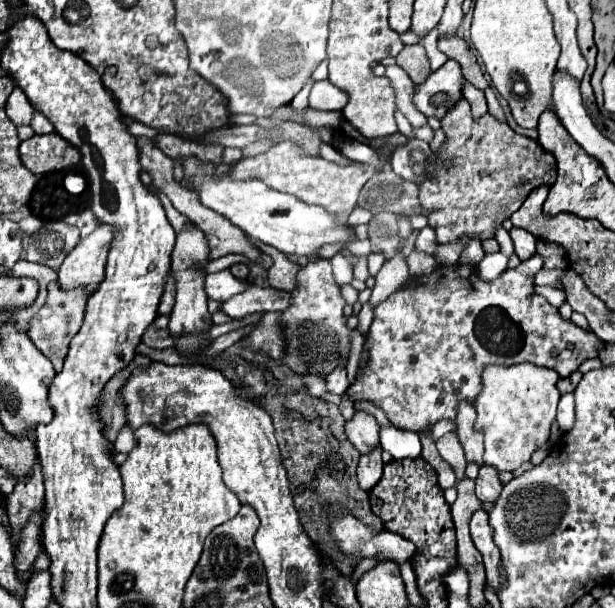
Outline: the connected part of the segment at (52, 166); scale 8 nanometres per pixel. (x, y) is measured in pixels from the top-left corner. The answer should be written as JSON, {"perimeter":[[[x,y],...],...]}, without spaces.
{"perimeter":[[[34,135],[20,143],[20,161],[34,175],[62,171],[80,163],[80,151],[60,135]]]}

